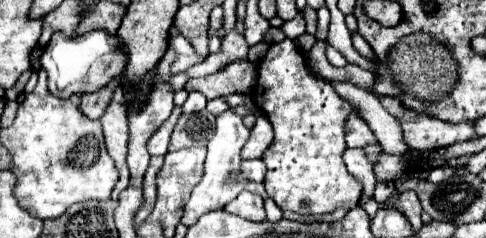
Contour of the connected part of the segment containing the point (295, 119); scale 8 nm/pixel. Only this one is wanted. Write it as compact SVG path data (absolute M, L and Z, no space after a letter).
M282 40L278 44L272 44L258 64L258 82L252 88L252 100L258 110L266 112L268 120L274 126L274 140L262 154L262 160L266 164L266 178L264 186L268 196L282 208L296 214L326 214L334 212L336 208L354 208L358 204L358 198L362 194L362 184L346 170L342 154L346 150L344 144L344 120L352 112L352 106L342 100L330 82L326 80L314 80L314 76L308 76L308 66L304 56L298 48L294 48L292 40Z

